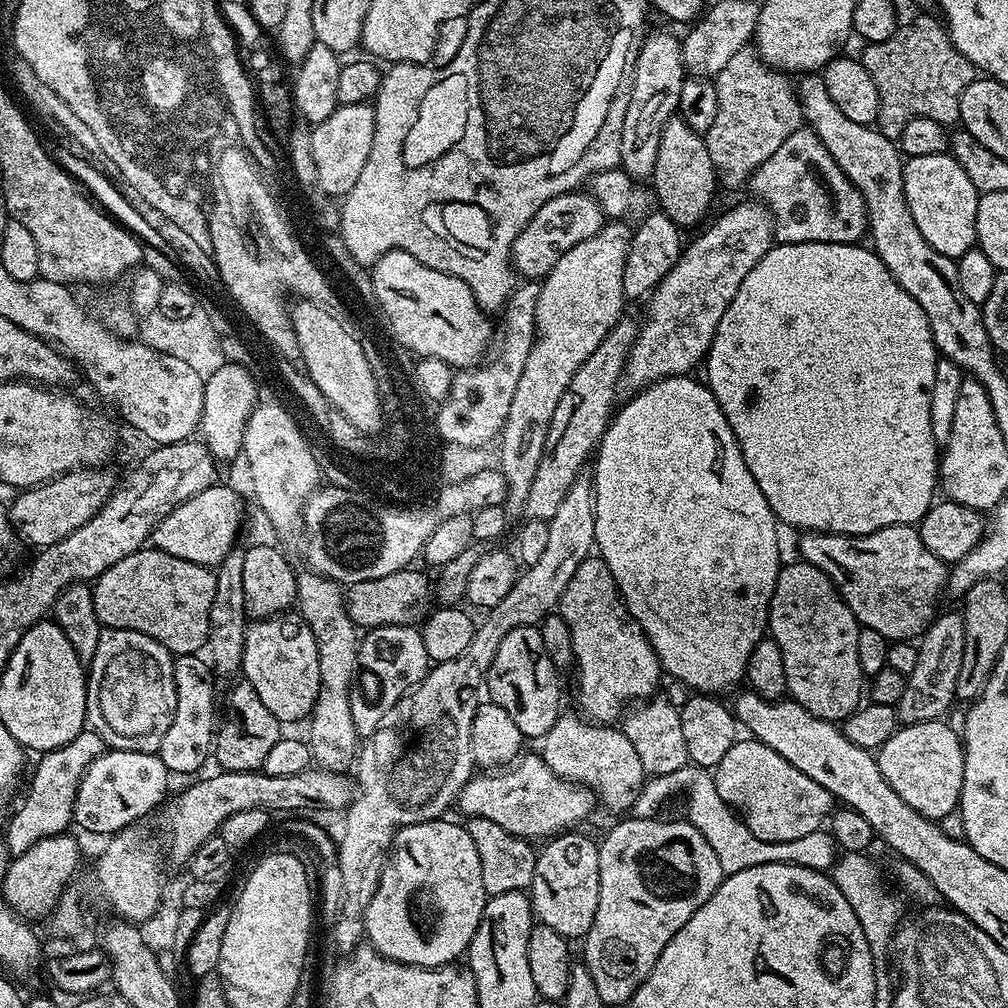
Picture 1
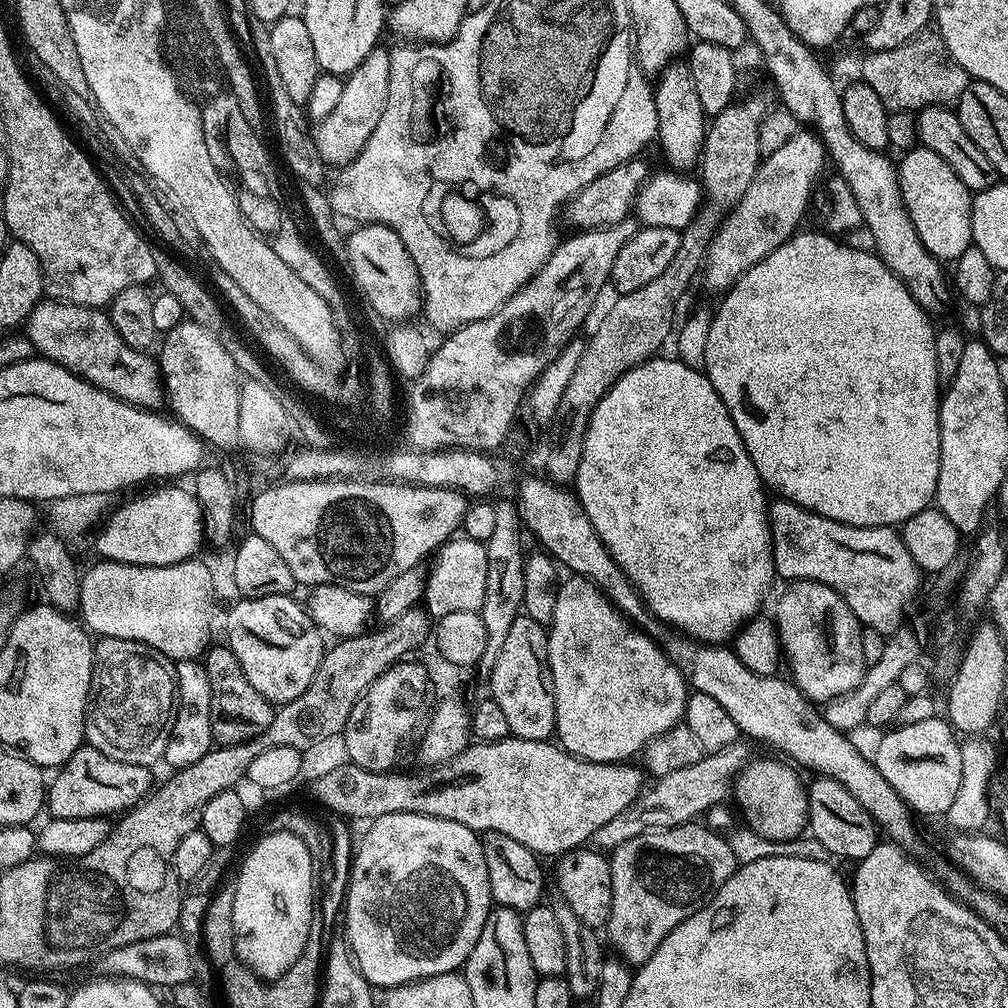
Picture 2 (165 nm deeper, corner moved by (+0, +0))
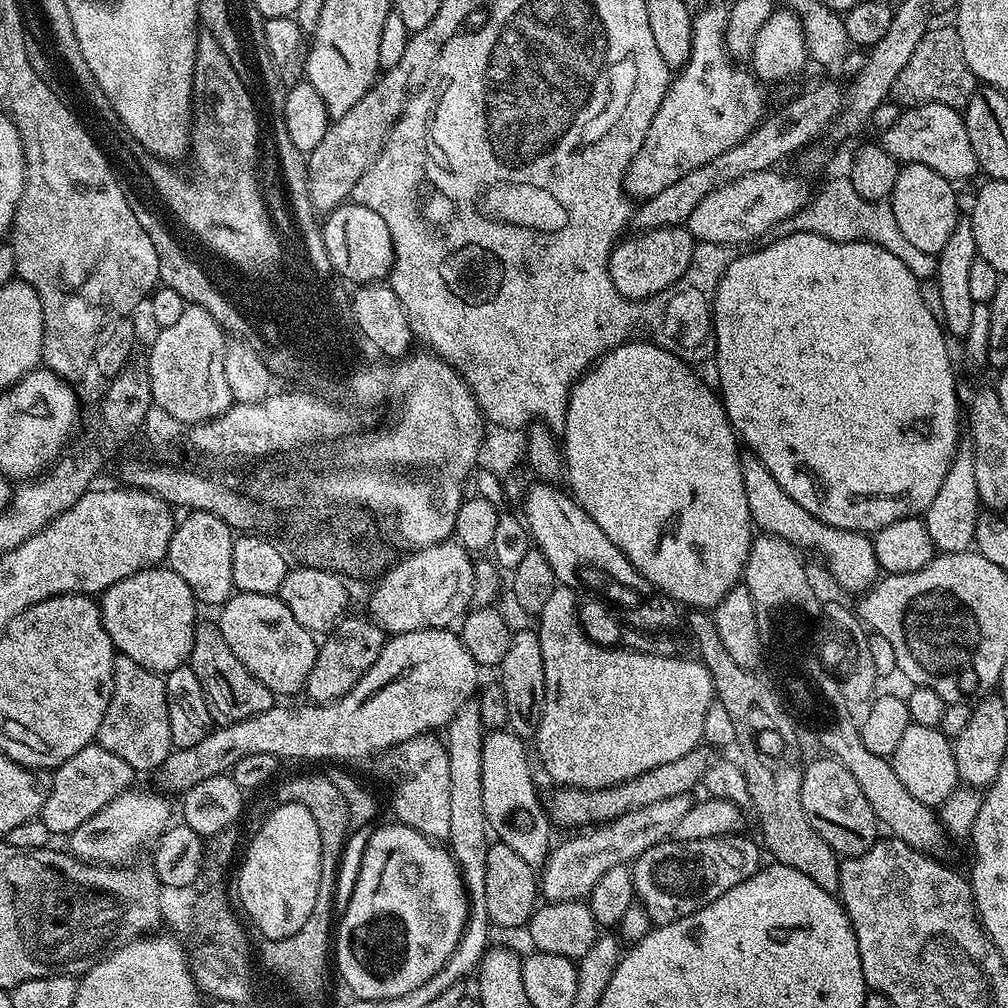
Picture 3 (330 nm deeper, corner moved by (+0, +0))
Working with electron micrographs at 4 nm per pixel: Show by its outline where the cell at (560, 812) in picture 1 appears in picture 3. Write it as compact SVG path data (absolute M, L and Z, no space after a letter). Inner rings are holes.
M701 742L690 754L682 754L682 758L674 758L674 762L666 762L663 766L654 766L654 770L646 770L638 774L638 778L630 778L621 784L609 788L565 788L557 787L556 797L550 800L550 819L553 825L568 830L580 830L585 826L607 824L609 820L617 820L622 814L630 814L630 810L642 810L642 806L650 806L654 802L663 802L665 798L678 798L689 795L695 784L704 779L706 770L712 764L714 752L709 745Z

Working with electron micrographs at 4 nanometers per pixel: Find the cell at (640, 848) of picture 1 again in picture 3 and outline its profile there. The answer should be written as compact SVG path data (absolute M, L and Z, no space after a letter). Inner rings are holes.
M744 834L702 838L700 841L678 841L673 838L663 840L661 844L650 846L650 850L646 850L636 860L632 861L630 867L632 870L632 877L634 878L634 890L636 891L636 900L644 907L646 914L651 918L653 925L659 926L661 924L672 924L676 920L686 918L690 914L694 914L698 910L702 910L706 906L710 906L710 902L714 902L718 898L722 898L722 894L726 894L726 890L734 890L734 886L738 886L746 878L753 876L755 872L761 867L760 852L762 856L762 848L759 843L756 844L752 840L747 840Z

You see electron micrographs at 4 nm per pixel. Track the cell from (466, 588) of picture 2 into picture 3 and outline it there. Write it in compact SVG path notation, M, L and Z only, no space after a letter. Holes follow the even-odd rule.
M452 538L409 551L407 555L375 581L376 589L368 596L367 615L388 634L455 625L472 604L473 557Z

